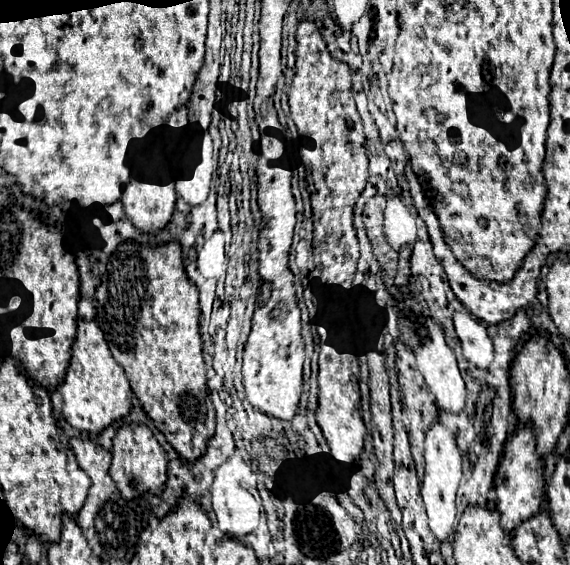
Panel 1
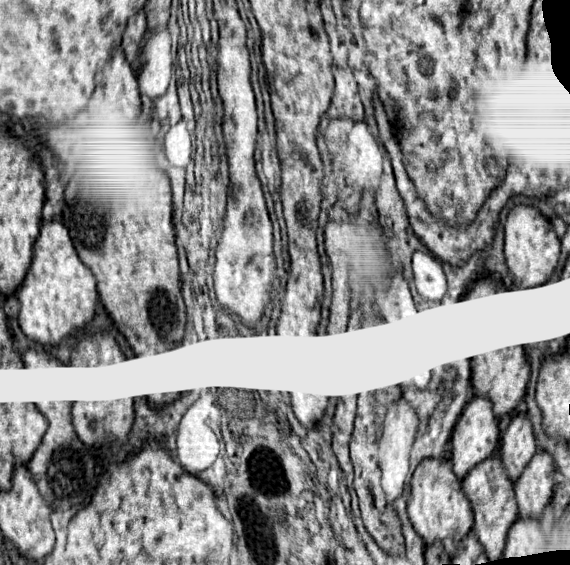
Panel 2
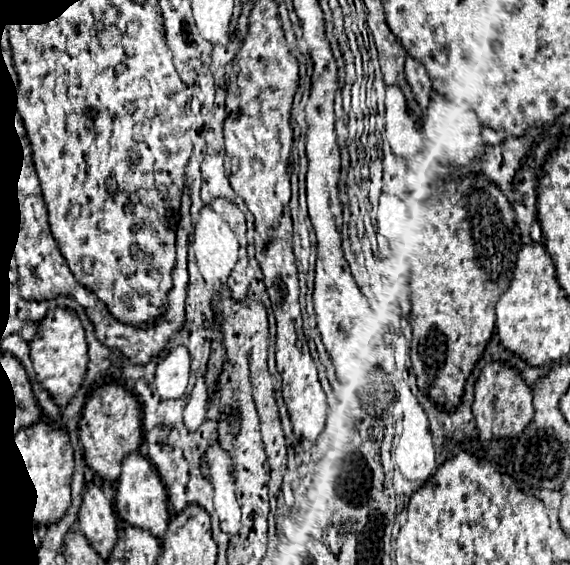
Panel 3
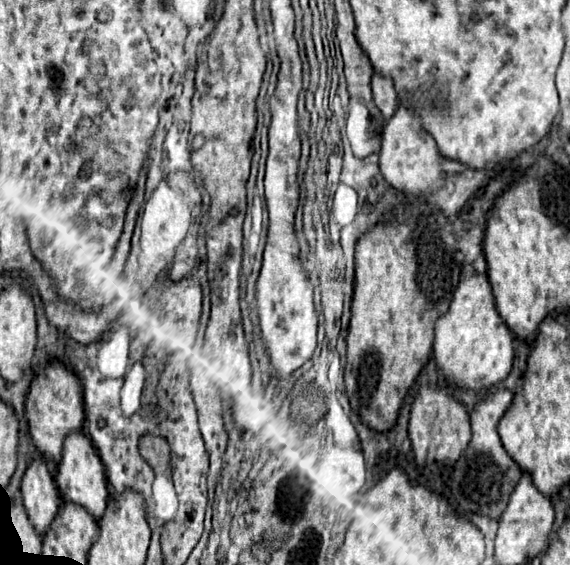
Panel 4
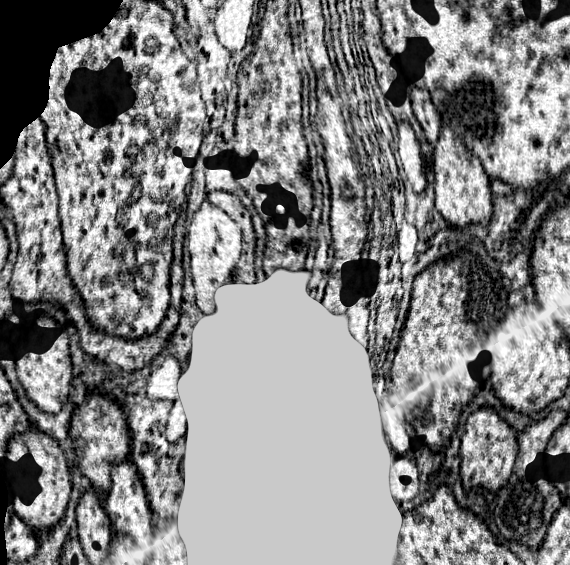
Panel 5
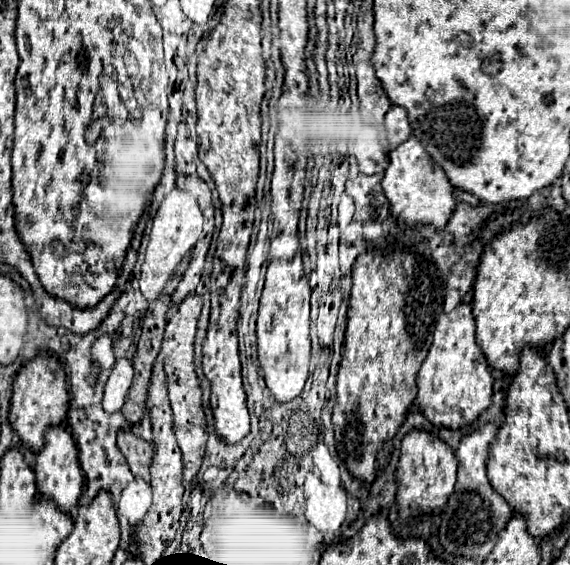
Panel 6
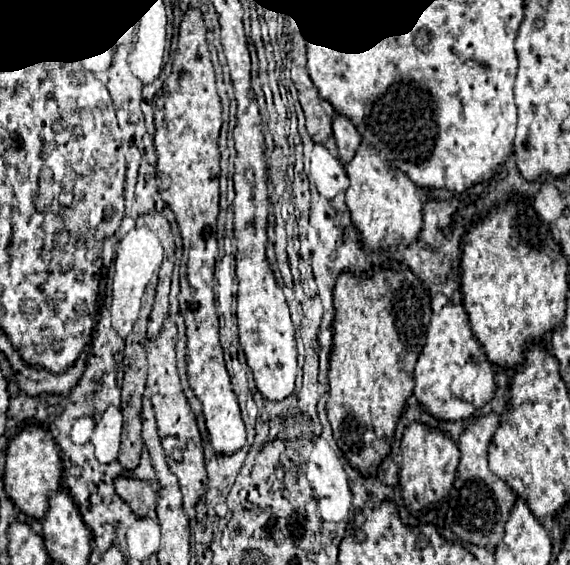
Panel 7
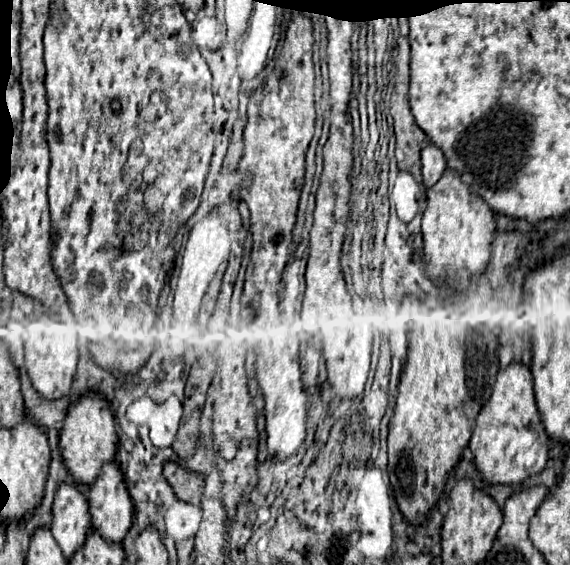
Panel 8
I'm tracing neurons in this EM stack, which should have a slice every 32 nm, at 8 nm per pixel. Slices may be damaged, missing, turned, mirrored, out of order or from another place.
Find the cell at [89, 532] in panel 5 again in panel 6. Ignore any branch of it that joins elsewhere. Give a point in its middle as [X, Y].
[17, 491]

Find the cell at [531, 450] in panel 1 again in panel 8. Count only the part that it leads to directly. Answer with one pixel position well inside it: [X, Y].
[112, 513]

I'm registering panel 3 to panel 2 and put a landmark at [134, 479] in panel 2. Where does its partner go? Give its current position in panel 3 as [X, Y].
[475, 478]

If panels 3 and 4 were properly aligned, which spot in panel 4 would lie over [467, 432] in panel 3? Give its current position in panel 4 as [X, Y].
[402, 450]

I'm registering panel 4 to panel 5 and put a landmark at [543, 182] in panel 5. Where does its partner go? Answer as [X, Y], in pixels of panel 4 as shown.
[502, 164]

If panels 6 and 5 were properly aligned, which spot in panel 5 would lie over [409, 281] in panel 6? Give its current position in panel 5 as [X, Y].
[469, 287]

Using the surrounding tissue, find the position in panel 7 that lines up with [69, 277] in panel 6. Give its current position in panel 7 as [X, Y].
[44, 337]

